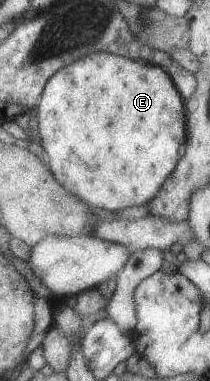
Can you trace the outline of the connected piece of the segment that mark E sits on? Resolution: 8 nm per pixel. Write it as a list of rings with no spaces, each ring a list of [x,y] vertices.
[[[98,52],[60,70],[45,87],[39,103],[39,134],[55,178],[91,207],[114,214],[148,205],[180,163],[180,144],[187,143],[187,111],[172,76],[161,67],[113,53]]]

